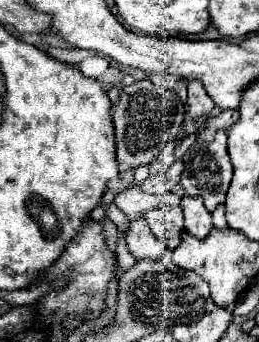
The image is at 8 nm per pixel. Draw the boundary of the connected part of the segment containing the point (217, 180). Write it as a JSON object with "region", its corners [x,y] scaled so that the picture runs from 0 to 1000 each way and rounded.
{"region":[[[838,386],[822,415],[761,409],[761,421],[722,444],[707,474],[714,474],[714,503],[699,520],[699,544],[714,550],[714,561],[784,561],[776,579],[792,585],[792,608],[822,620],[846,596],[869,591],[869,567],[900,515],[900,485],[876,450],[876,392]]]}

